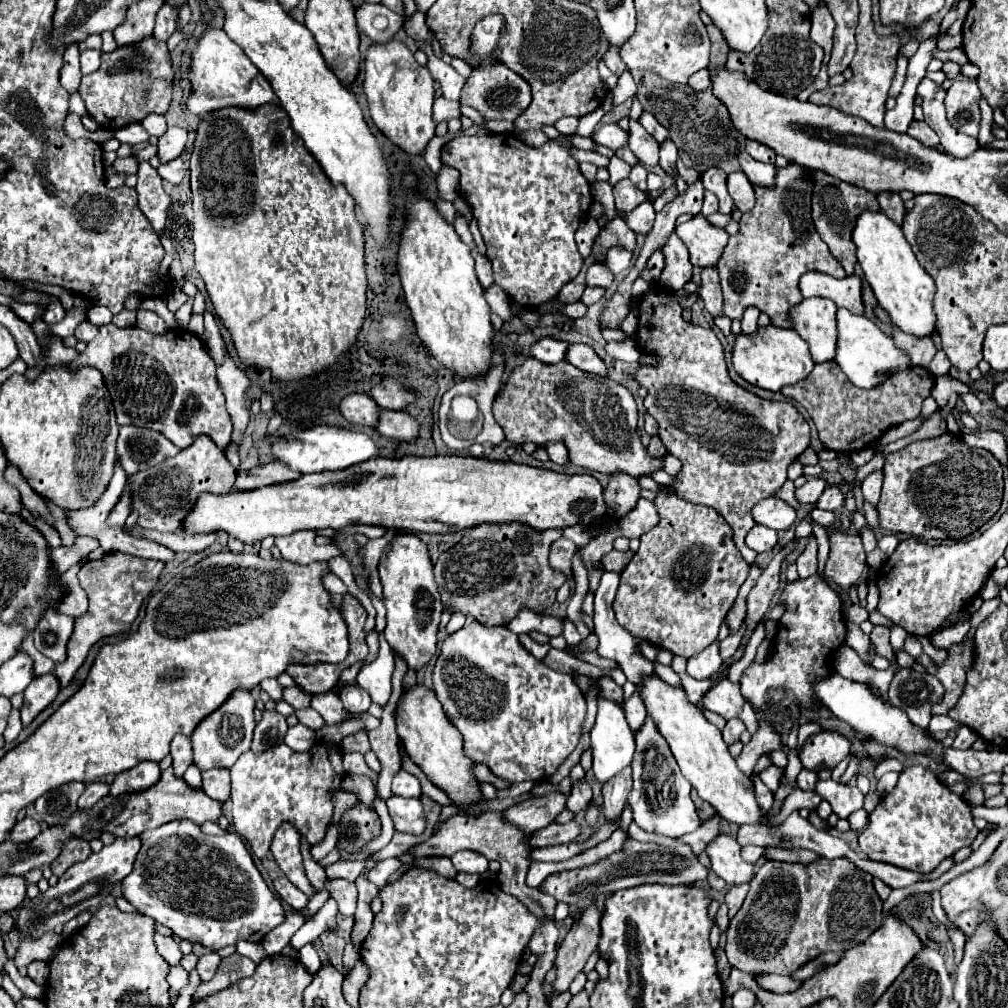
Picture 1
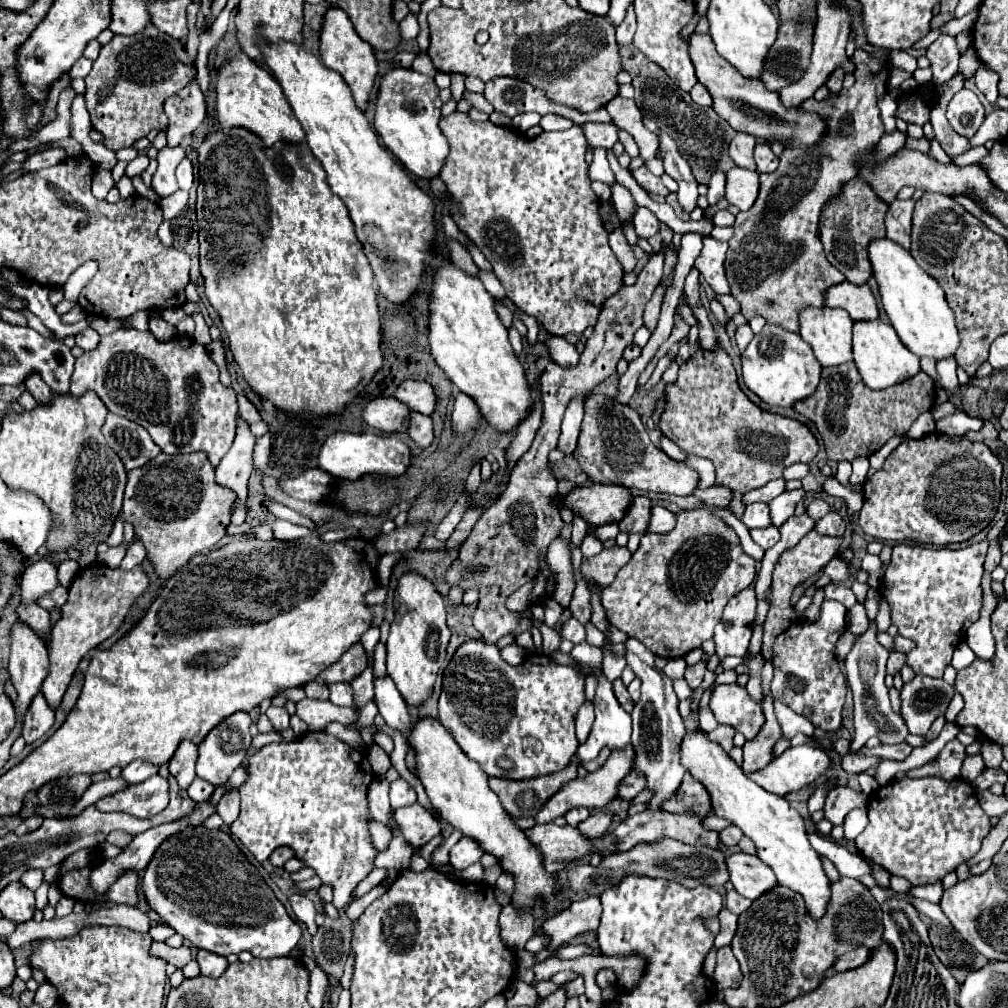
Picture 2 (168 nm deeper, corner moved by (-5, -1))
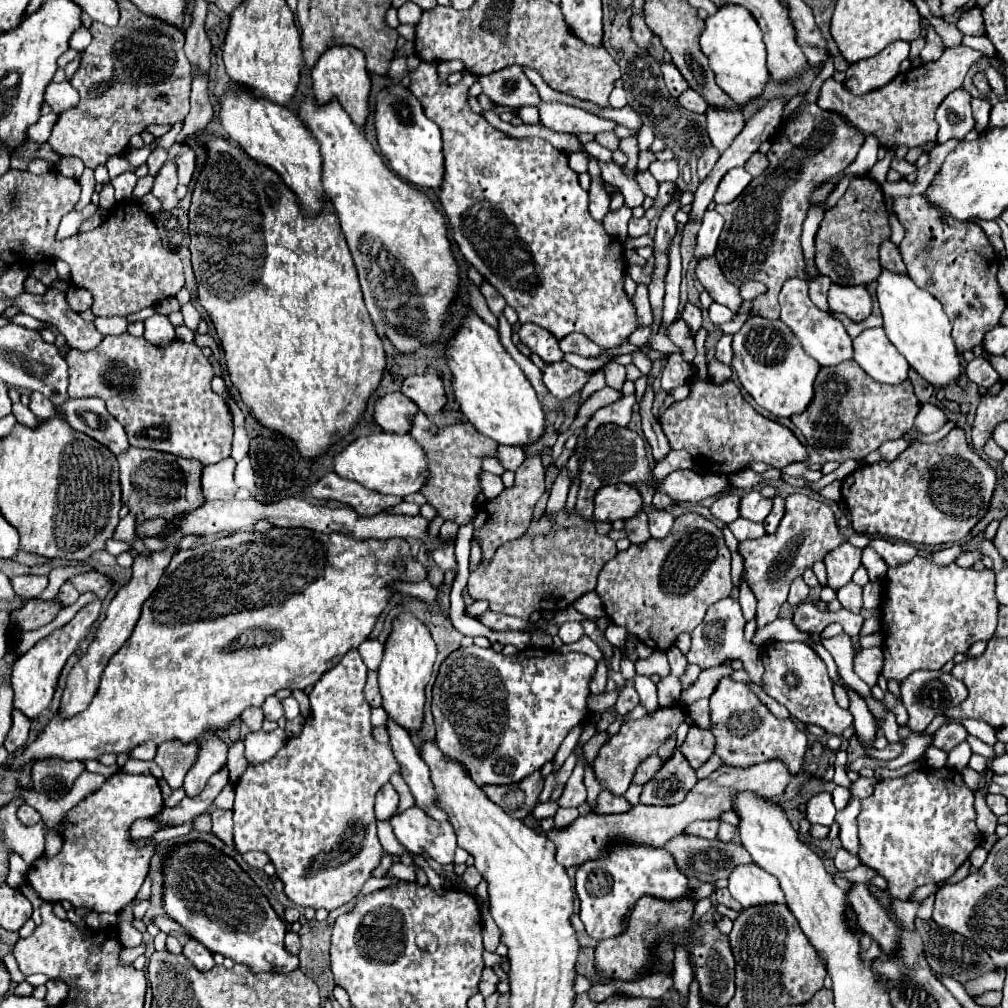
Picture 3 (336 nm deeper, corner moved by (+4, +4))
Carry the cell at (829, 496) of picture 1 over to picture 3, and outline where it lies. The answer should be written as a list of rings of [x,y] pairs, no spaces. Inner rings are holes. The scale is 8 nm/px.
[[[791,494],[785,498],[785,514],[773,534],[765,534],[759,540],[739,542],[737,552],[745,564],[743,578],[757,598],[757,626],[777,620],[779,608],[787,600],[791,582],[843,542],[847,542],[847,538],[837,530],[833,510],[807,494]]]

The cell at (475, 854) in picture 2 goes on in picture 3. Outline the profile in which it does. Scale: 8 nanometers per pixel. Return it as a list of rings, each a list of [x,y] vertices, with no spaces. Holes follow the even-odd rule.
[[[417,806],[393,816],[395,838],[413,854],[427,853],[443,866],[452,863],[457,848],[454,829],[448,821],[434,827],[430,818],[423,810],[417,810]]]

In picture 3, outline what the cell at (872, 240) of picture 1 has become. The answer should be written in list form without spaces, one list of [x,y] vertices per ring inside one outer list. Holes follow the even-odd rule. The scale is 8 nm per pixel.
[[[883,270],[877,278],[877,298],[883,312],[883,328],[891,340],[891,344],[907,358],[909,366],[921,374],[935,388],[955,386],[961,376],[961,356],[951,336],[949,318],[943,312],[943,306],[923,288],[915,286],[915,282],[903,274],[893,274]]]

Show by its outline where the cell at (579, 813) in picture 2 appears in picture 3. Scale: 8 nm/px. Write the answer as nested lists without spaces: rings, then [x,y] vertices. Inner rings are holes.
[[[559,808],[557,810],[557,814],[555,814],[555,826],[557,826],[557,830],[563,830],[563,828],[567,828],[575,818],[579,816],[579,812],[577,812],[577,808]]]

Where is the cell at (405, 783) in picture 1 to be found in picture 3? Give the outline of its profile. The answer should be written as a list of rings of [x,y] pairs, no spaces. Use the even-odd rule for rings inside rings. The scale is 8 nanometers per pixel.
[[[385,784],[379,794],[377,794],[377,800],[375,800],[375,818],[377,820],[391,820],[395,814],[397,814],[397,806],[399,806],[399,796],[397,792],[393,790],[391,784]]]

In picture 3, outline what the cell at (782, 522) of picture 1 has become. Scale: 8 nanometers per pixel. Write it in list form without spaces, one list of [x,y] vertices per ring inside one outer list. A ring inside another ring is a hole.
[[[723,494],[721,498],[717,498],[709,506],[709,512],[721,524],[729,524],[729,522],[733,522],[733,520],[739,518],[739,514],[737,514],[737,502],[739,502],[737,494]]]

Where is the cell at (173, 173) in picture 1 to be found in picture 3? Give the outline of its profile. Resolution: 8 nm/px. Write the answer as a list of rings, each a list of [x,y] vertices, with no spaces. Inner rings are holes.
[[[189,150],[189,152],[183,152],[181,156],[177,156],[177,174],[179,174],[179,184],[189,184],[191,182],[191,176],[195,172],[195,152]]]

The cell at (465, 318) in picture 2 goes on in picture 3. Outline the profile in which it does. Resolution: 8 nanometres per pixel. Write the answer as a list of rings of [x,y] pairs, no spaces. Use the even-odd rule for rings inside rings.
[[[469,312],[461,330],[449,340],[447,362],[453,372],[453,390],[461,412],[479,434],[503,446],[525,448],[545,432],[543,406],[533,386],[501,346],[497,330],[485,324],[475,312]]]

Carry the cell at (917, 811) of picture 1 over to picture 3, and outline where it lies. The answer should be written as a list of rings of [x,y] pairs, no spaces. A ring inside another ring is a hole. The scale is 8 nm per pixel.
[[[923,768],[903,778],[889,778],[875,784],[875,792],[861,800],[859,822],[859,862],[887,880],[887,892],[899,900],[909,896],[923,884],[943,882],[969,858],[981,844],[983,834],[975,826],[975,794],[953,768]]]

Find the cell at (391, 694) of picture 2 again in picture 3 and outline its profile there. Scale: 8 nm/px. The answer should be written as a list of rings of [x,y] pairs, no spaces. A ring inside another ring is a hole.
[[[387,720],[387,728],[391,734],[391,746],[393,754],[401,766],[401,774],[411,788],[411,794],[415,798],[415,806],[419,806],[425,814],[429,814],[433,820],[445,822],[447,814],[439,808],[433,782],[429,778],[429,768],[419,756],[417,748],[411,742],[411,736],[401,730],[401,726],[393,726],[393,722]]]

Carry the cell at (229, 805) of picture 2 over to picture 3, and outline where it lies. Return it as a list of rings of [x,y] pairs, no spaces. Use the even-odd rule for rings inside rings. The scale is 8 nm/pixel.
[[[215,810],[211,814],[213,828],[211,832],[233,850],[233,820],[231,820],[231,810]]]

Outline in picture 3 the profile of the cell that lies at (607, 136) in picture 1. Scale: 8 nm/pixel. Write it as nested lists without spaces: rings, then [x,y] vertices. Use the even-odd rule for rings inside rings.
[[[541,100],[537,104],[537,110],[539,110],[541,124],[555,132],[599,134],[603,130],[613,130],[617,126],[617,122],[613,122],[613,120],[605,120],[583,108],[567,106],[567,104],[559,104],[559,102],[543,102]]]

